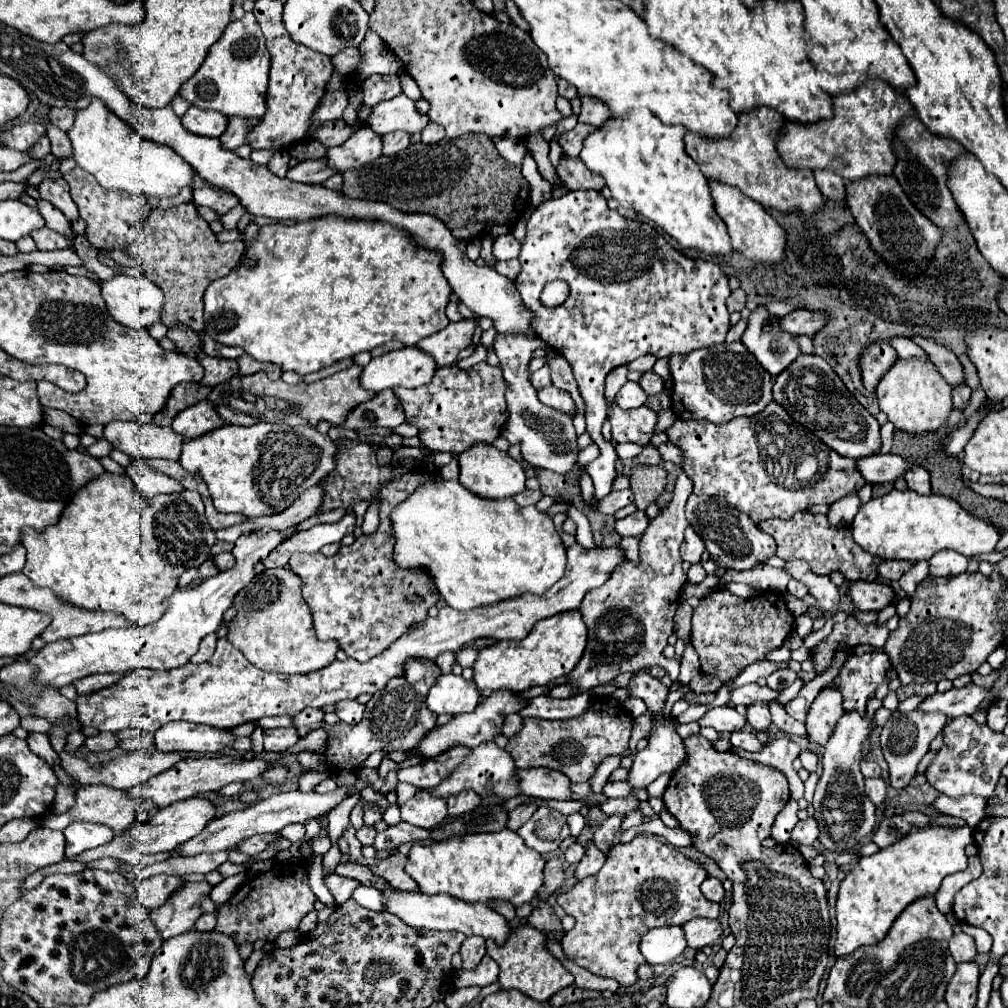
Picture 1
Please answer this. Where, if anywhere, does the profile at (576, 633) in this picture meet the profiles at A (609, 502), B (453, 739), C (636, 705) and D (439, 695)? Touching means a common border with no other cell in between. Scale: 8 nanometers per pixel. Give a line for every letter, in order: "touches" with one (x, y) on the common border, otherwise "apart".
A: apart
B: touches (503, 689)
C: apart
D: touches (477, 685)

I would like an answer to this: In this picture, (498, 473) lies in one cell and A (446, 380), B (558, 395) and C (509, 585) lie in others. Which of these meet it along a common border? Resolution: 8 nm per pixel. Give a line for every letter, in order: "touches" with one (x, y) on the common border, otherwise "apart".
A: touches (474, 445)
B: apart
C: touches (479, 495)

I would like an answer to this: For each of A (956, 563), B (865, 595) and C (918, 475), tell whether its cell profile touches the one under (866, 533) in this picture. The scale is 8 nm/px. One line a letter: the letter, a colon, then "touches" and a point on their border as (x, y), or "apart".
A: touches (951, 550)
B: apart
C: touches (918, 492)

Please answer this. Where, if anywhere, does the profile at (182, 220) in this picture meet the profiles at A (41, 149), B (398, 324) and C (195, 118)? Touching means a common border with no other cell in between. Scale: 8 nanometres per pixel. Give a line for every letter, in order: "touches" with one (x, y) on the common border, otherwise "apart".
A: apart
B: touches (212, 282)
C: apart

